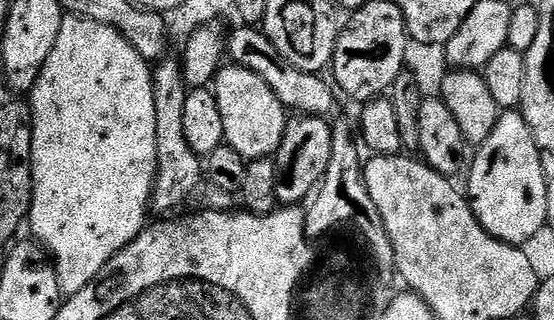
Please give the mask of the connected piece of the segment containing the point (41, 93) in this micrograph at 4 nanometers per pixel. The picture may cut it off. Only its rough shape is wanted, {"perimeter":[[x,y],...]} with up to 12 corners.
{"perimeter":[[65,16],[27,225],[82,292],[146,229],[153,67]]}

